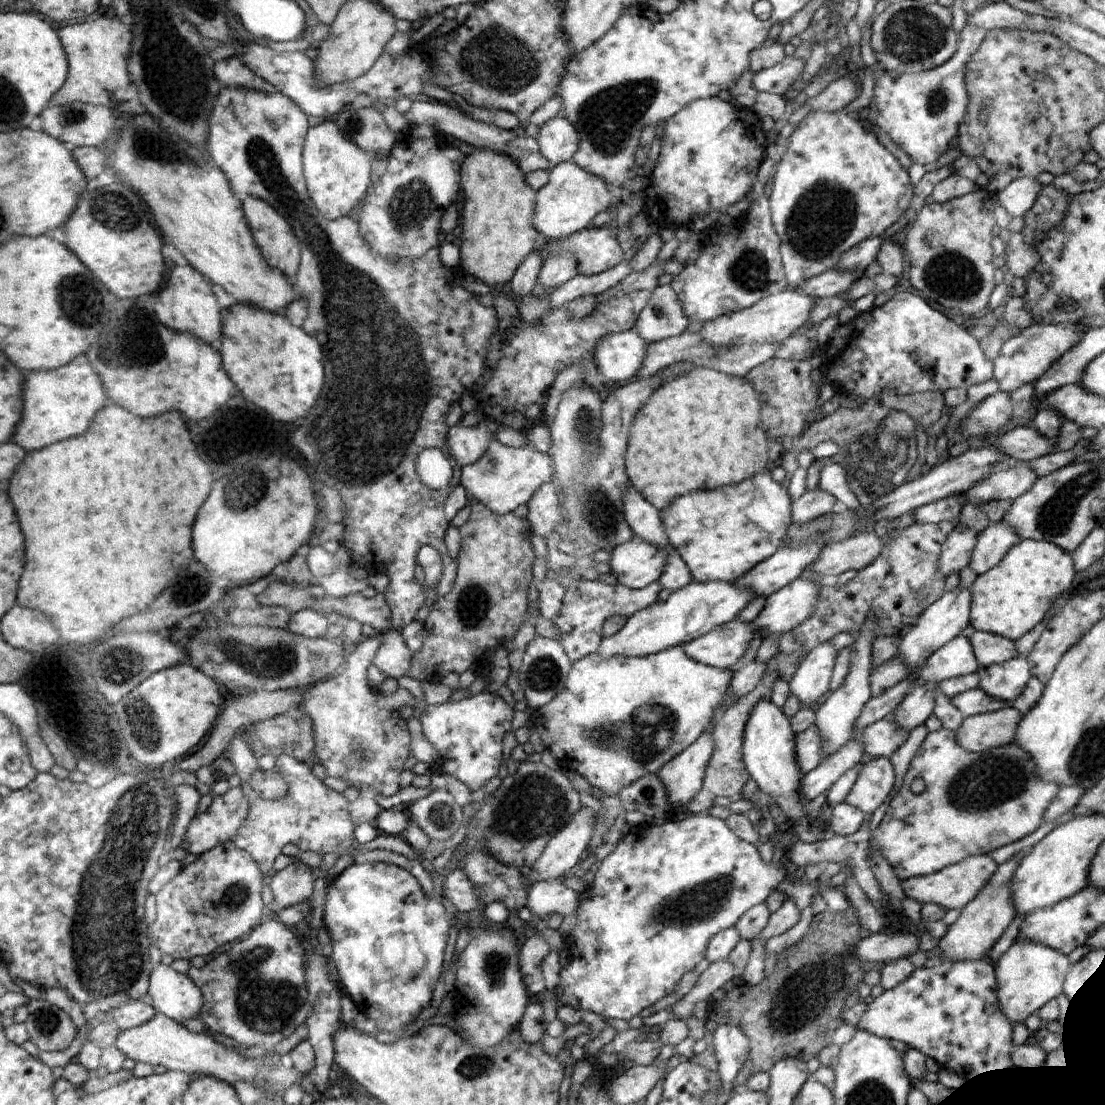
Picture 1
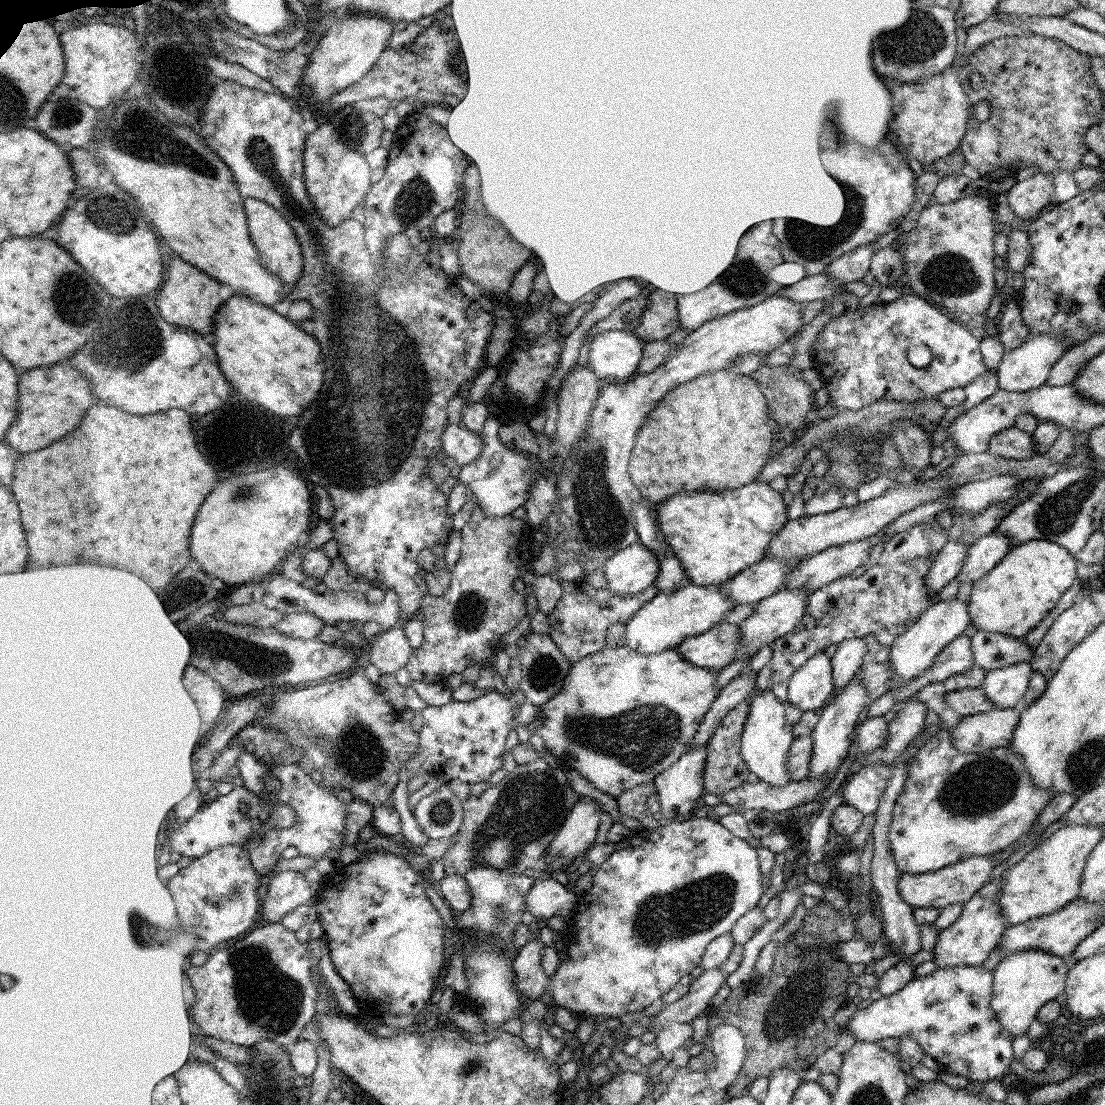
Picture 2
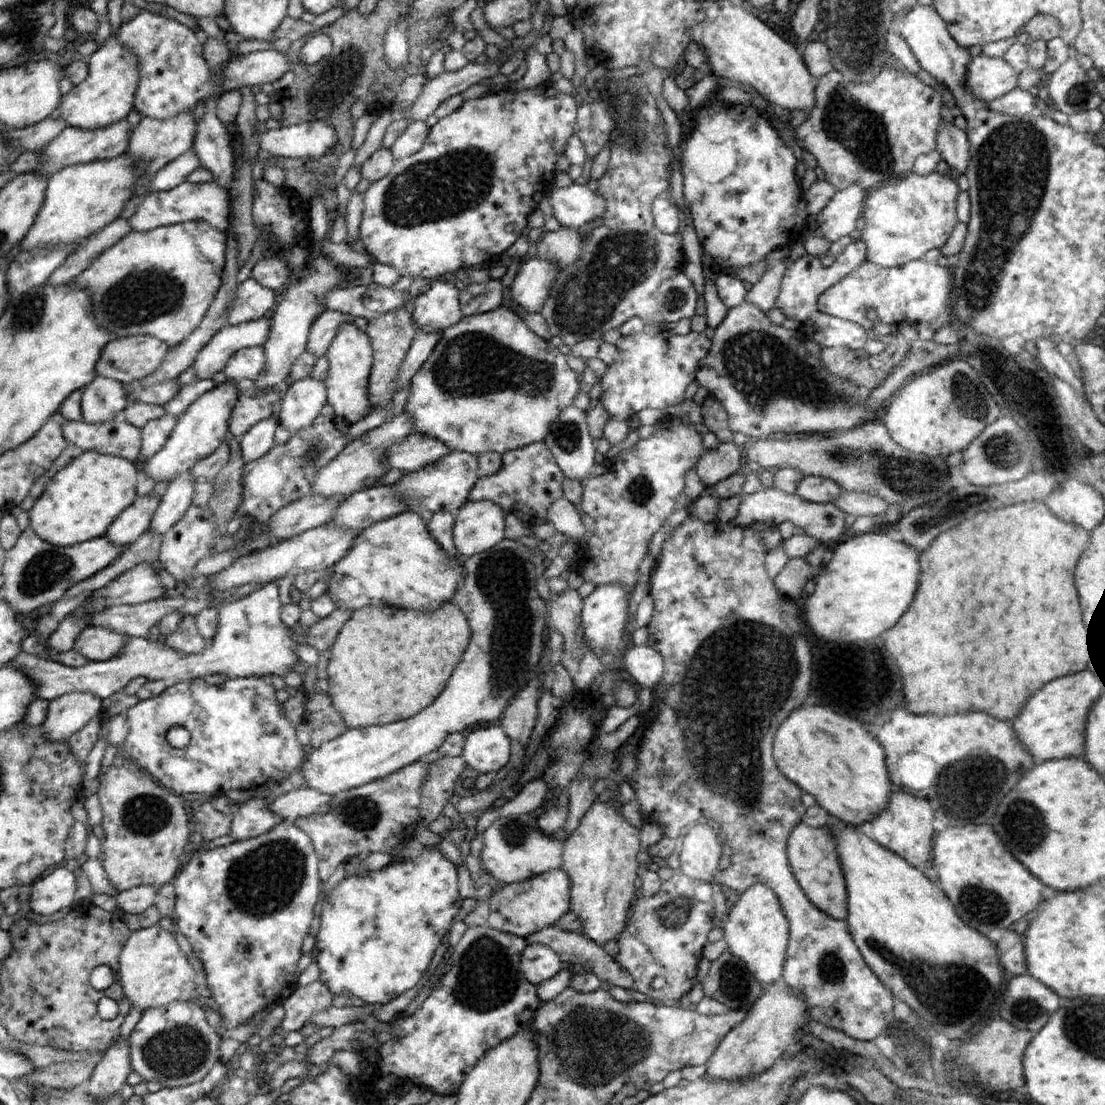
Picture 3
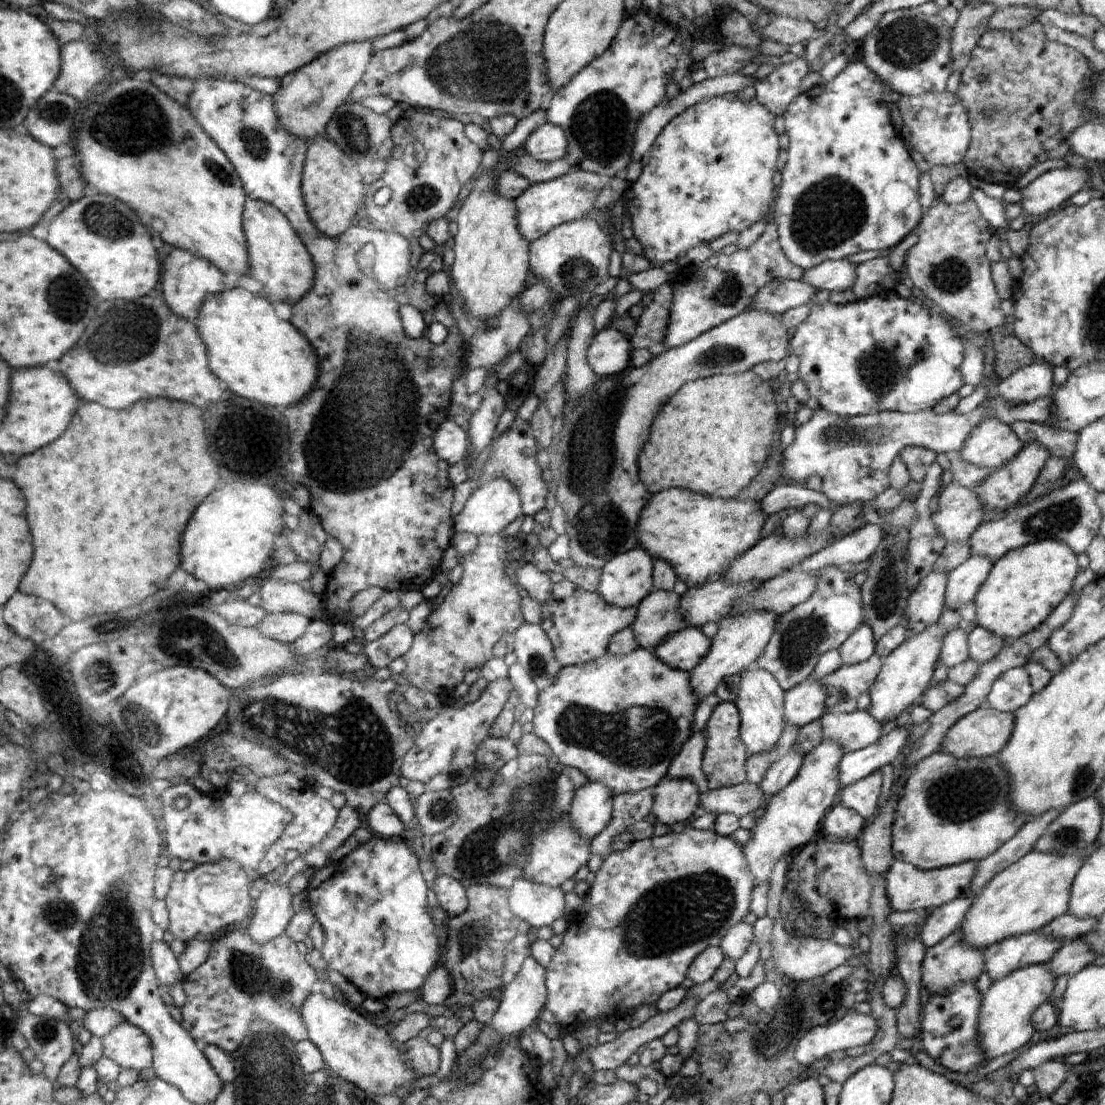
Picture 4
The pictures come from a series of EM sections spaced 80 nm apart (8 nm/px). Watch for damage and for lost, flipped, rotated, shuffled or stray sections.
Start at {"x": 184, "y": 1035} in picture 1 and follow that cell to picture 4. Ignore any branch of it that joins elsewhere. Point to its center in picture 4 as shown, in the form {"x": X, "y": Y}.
{"x": 128, "y": 1046}

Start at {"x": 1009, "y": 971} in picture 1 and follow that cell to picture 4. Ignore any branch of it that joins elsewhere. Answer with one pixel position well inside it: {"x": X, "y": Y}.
{"x": 1005, "y": 1024}

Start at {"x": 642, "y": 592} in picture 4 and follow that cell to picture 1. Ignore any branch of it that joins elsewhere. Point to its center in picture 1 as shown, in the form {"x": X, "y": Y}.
{"x": 637, "y": 564}

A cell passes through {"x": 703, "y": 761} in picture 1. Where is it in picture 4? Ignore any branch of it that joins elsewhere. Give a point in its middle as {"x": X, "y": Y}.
{"x": 674, "y": 801}

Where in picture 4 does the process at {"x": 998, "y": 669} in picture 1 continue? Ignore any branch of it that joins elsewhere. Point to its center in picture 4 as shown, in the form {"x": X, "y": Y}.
{"x": 1010, "y": 692}

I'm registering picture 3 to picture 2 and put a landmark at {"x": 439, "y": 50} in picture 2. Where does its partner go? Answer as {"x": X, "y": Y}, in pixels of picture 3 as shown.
{"x": 646, "y": 1059}

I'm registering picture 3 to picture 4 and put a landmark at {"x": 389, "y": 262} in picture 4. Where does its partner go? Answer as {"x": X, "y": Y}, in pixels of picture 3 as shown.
{"x": 705, "y": 849}

